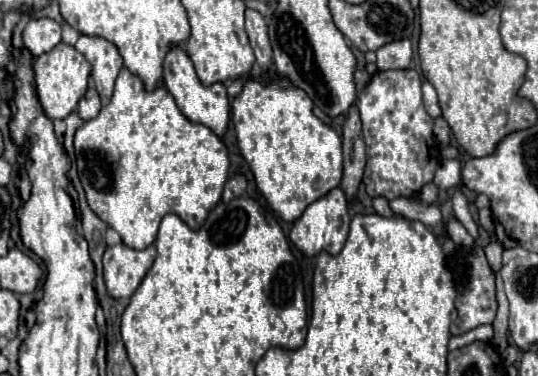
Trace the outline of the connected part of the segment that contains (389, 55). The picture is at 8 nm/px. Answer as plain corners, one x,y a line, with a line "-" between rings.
398,40
388,42
386,46
380,46
376,50
376,64
378,70
398,70
408,68
412,62
412,44
410,40

